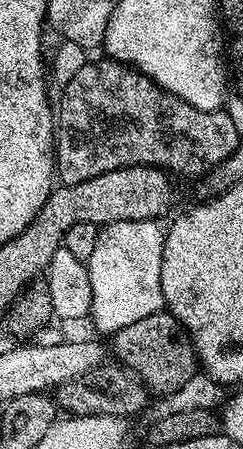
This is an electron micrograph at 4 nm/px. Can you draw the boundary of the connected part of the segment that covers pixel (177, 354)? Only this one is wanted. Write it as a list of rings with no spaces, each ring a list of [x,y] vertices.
[[[168,310],[156,311],[151,313],[151,317],[143,317],[143,321],[135,321],[135,325],[112,332],[111,339],[112,354],[114,351],[121,358],[118,360],[134,371],[154,396],[173,395],[183,390],[196,377],[197,371],[199,375],[193,340],[189,338],[184,325]]]

